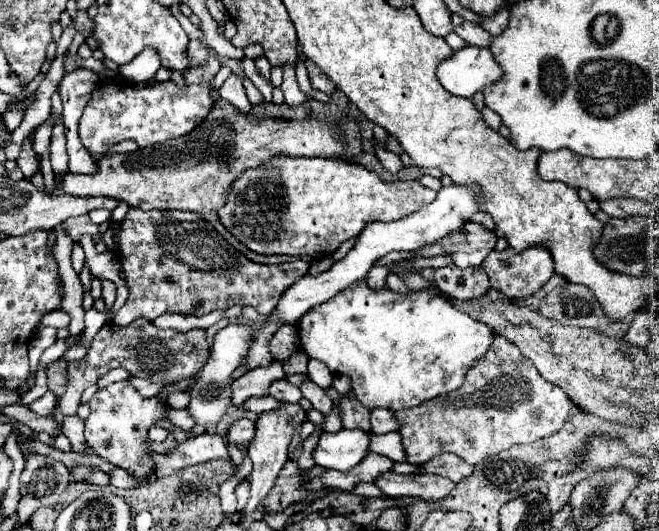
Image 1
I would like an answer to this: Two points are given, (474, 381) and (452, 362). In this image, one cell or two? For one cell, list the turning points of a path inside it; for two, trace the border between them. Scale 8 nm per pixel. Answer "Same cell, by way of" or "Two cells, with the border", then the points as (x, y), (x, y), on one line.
Two cells, with the border (393, 412), (420, 406), (427, 400), (461, 387), (468, 369), (475, 363), (476, 359), (484, 355), (487, 348), (491, 345), (495, 334)

